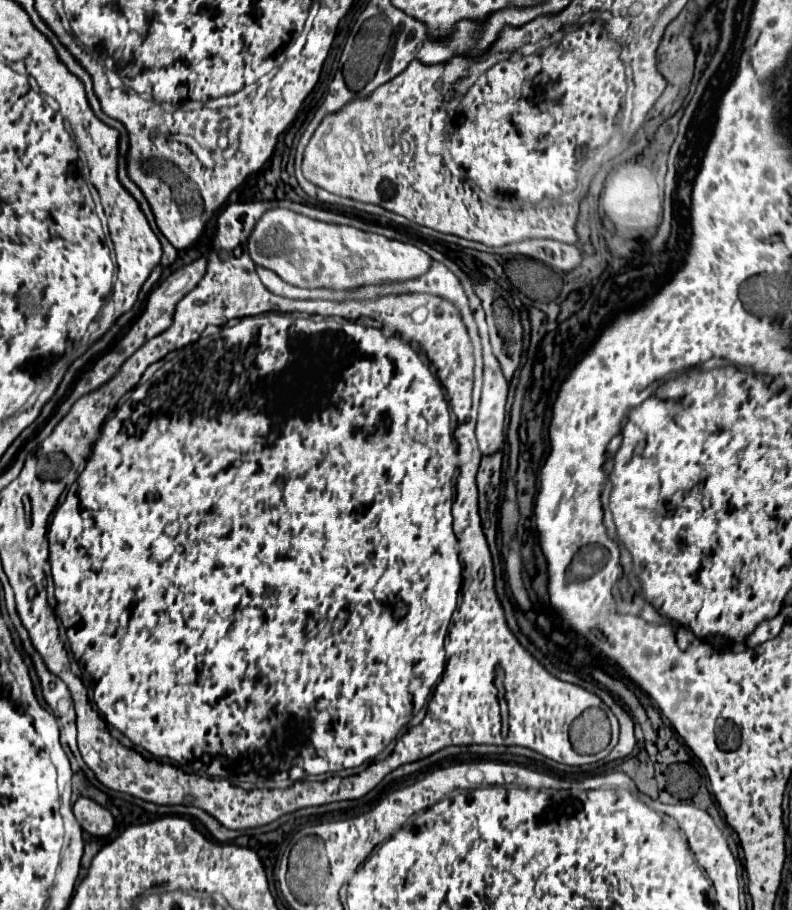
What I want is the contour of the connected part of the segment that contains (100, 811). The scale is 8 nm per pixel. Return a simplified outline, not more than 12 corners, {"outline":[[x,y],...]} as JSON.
{"outline":[[79,798],[73,814],[93,836],[113,832],[113,816],[91,798]]}

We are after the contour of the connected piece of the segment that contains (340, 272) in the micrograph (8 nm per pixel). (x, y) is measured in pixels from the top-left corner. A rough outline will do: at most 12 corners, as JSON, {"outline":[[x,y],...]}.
{"outline":[[269,210],[245,250],[299,288],[429,272],[421,248]]}

